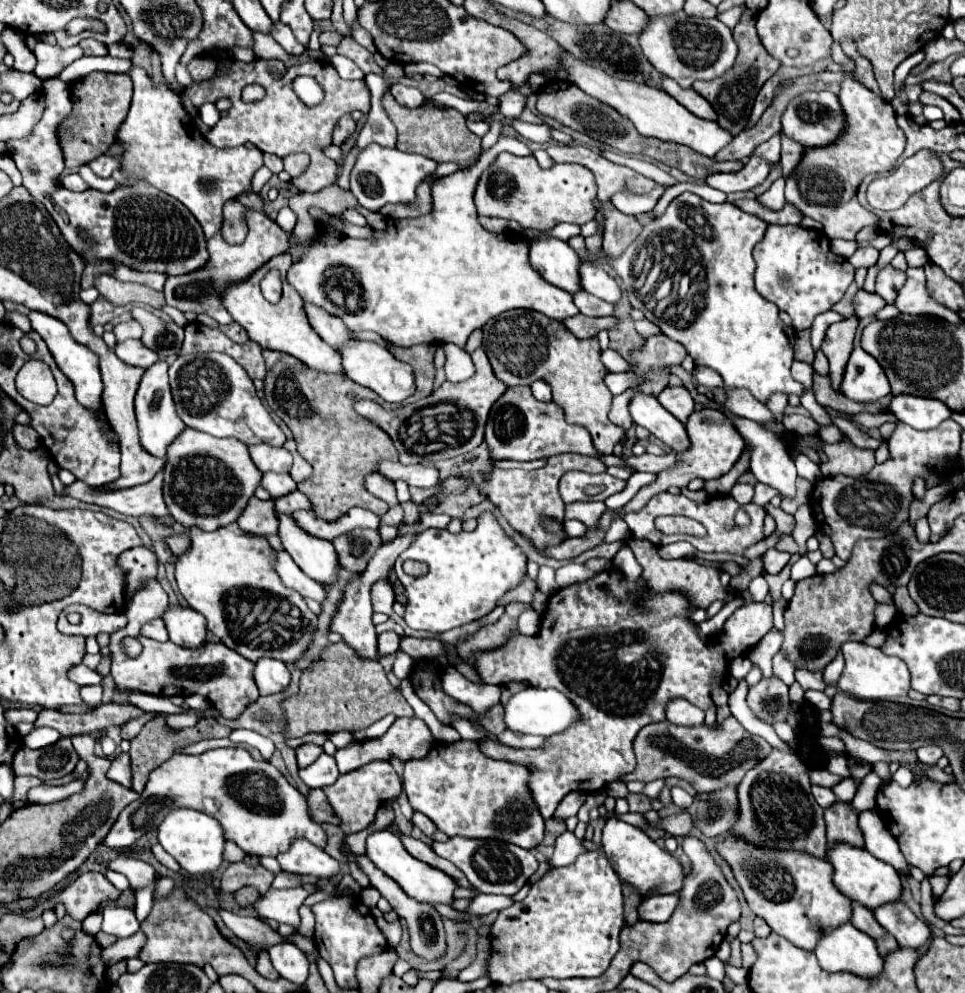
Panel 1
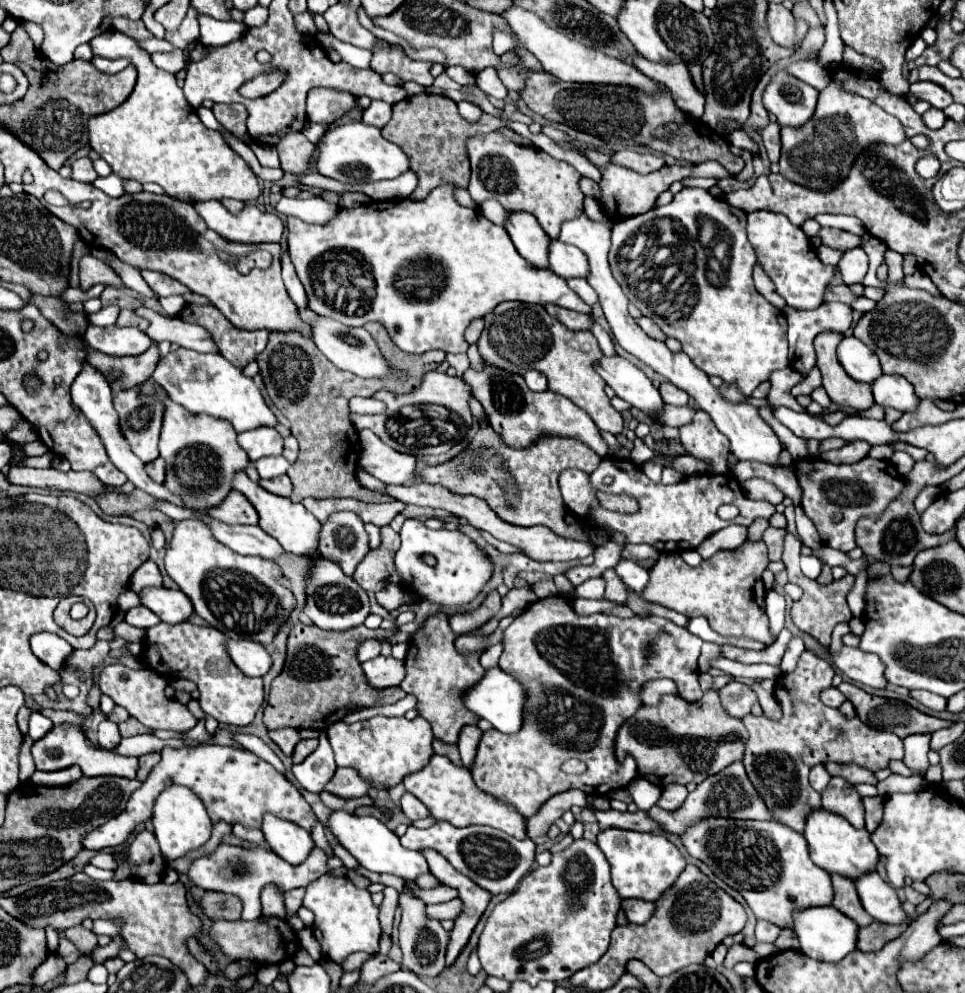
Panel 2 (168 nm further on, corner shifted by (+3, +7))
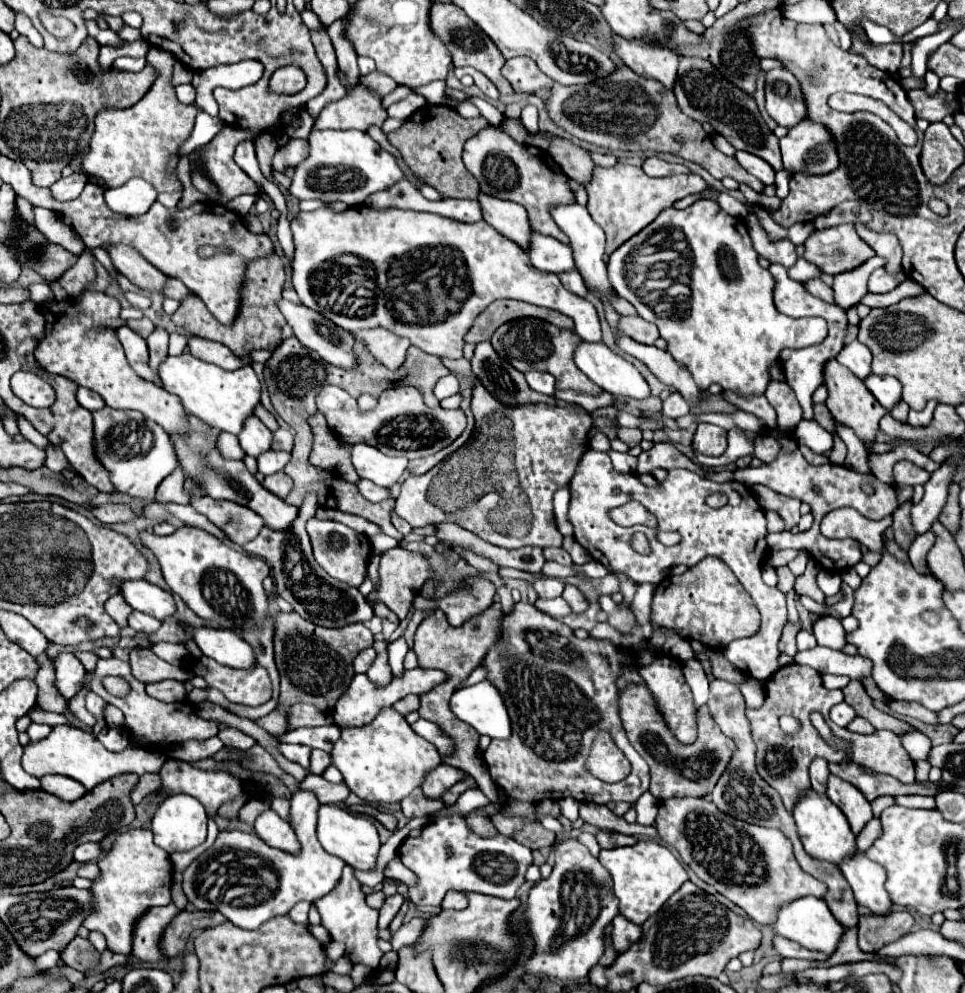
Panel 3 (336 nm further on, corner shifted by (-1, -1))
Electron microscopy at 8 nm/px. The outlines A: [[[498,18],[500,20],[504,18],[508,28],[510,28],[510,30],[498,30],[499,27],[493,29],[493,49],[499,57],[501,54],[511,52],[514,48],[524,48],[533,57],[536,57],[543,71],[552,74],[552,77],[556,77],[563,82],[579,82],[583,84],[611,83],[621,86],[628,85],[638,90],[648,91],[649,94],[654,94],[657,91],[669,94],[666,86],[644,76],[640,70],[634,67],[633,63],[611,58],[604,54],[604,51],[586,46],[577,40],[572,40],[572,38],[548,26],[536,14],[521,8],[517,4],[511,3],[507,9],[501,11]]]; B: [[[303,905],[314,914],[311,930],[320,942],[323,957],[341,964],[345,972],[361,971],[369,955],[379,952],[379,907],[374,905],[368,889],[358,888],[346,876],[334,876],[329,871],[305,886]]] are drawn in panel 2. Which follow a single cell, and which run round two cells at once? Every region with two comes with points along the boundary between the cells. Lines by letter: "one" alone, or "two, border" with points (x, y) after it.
A: one
B: two, border (368, 955), (359, 950), (350, 953), (341, 964)

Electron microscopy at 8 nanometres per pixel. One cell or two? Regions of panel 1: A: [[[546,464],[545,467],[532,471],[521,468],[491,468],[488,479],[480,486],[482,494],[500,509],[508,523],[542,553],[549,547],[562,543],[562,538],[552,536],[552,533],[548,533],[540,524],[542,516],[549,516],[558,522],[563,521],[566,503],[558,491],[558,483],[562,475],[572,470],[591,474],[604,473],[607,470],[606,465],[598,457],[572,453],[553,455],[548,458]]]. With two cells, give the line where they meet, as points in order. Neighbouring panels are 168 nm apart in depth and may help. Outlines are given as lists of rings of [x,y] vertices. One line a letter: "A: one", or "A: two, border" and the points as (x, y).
A: one

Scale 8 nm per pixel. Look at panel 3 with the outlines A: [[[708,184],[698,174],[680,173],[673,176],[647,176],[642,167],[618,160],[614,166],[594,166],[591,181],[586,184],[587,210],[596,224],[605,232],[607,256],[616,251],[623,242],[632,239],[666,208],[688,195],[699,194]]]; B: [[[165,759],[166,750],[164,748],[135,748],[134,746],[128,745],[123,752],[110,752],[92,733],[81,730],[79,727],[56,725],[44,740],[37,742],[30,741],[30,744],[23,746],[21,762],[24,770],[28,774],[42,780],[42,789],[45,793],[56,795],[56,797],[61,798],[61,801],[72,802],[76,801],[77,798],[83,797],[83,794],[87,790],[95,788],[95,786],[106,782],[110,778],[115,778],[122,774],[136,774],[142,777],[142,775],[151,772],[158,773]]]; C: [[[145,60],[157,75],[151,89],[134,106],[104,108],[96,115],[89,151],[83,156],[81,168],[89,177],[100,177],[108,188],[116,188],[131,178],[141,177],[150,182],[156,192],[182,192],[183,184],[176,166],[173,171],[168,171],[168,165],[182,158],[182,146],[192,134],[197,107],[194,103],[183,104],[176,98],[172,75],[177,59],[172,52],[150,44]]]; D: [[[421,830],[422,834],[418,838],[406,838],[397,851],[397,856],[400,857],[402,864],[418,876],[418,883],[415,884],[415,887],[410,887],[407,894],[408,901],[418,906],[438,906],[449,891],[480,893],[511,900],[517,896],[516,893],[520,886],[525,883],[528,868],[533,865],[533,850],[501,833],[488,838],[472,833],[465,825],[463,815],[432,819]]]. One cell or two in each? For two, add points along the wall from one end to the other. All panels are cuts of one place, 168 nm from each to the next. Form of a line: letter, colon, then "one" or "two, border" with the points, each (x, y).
A: one
B: two, border (41, 779), (46, 774), (60, 773), (76, 779), (87, 789)
C: one
D: one

